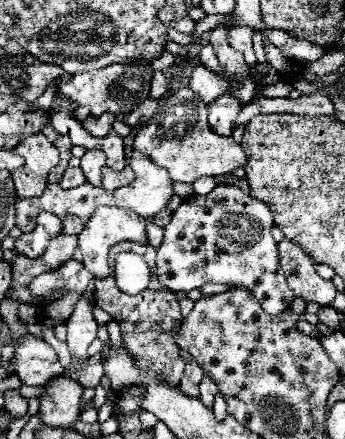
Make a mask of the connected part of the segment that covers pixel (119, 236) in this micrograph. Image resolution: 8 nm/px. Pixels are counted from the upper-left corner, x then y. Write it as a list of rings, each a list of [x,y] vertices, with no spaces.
[[[99,206],[91,218],[85,222],[83,232],[79,234],[79,250],[83,254],[83,264],[85,268],[95,276],[95,278],[107,278],[110,274],[108,265],[108,254],[111,246],[117,242],[134,241],[141,244],[148,242],[146,220],[141,218],[133,210],[123,210],[123,208],[111,208],[111,206]]]

